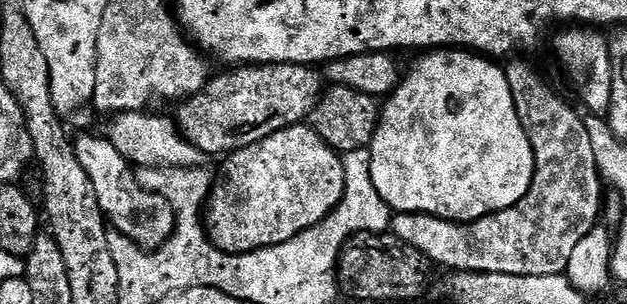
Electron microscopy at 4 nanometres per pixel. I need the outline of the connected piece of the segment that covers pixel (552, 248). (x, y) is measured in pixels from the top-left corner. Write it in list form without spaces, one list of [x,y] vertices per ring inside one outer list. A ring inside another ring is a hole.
[[[510,60],[504,66],[507,75],[507,83],[511,87],[511,95],[515,99],[515,111],[519,115],[519,119],[523,123],[523,127],[527,131],[527,139],[531,139],[531,147],[535,151],[535,175],[531,187],[527,191],[527,195],[523,195],[523,199],[519,199],[519,203],[515,203],[515,207],[507,207],[504,213],[492,213],[478,221],[468,223],[458,223],[455,221],[443,221],[440,217],[432,217],[429,213],[397,213],[391,221],[391,232],[393,236],[403,239],[403,243],[411,243],[411,247],[415,247],[424,257],[429,258],[434,266],[446,265],[446,270],[460,271],[463,273],[502,273],[503,275],[523,275],[524,277],[555,277],[564,274],[569,267],[571,259],[571,251],[575,251],[575,245],[579,243],[579,239],[583,239],[583,235],[587,235],[598,224],[599,218],[603,213],[603,196],[601,197],[601,185],[603,186],[603,178],[597,171],[595,163],[595,151],[591,151],[591,143],[587,139],[587,127],[585,126],[584,116],[579,112],[576,113],[551,86],[545,85],[545,81],[528,65],[525,61]],[[521,213],[521,221],[505,221],[508,217],[517,216]]]

